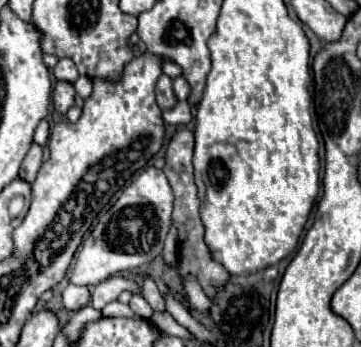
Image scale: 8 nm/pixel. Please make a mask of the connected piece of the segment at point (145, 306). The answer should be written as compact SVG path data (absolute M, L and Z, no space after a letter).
M135 295L129 303L129 307L139 315L139 317L145 317L145 319L151 319L153 311L151 311L151 305L141 297L141 295Z

